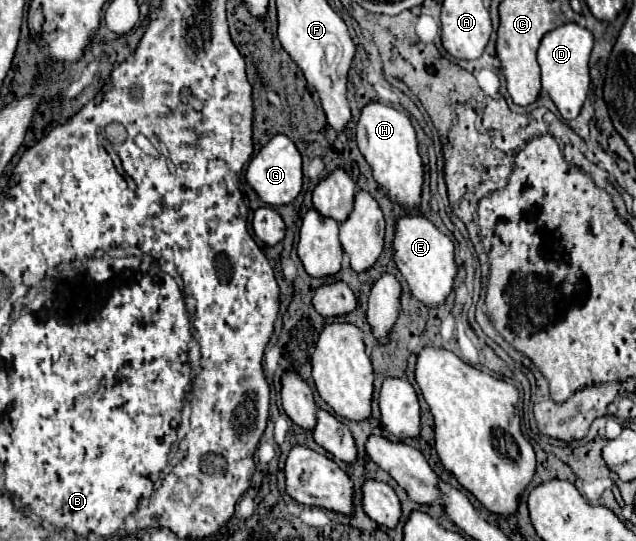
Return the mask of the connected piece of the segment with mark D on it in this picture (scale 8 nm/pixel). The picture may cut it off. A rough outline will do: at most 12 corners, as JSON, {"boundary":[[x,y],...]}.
{"boundary":[[565,23],[541,39],[543,89],[563,119],[589,91],[593,35]]}

